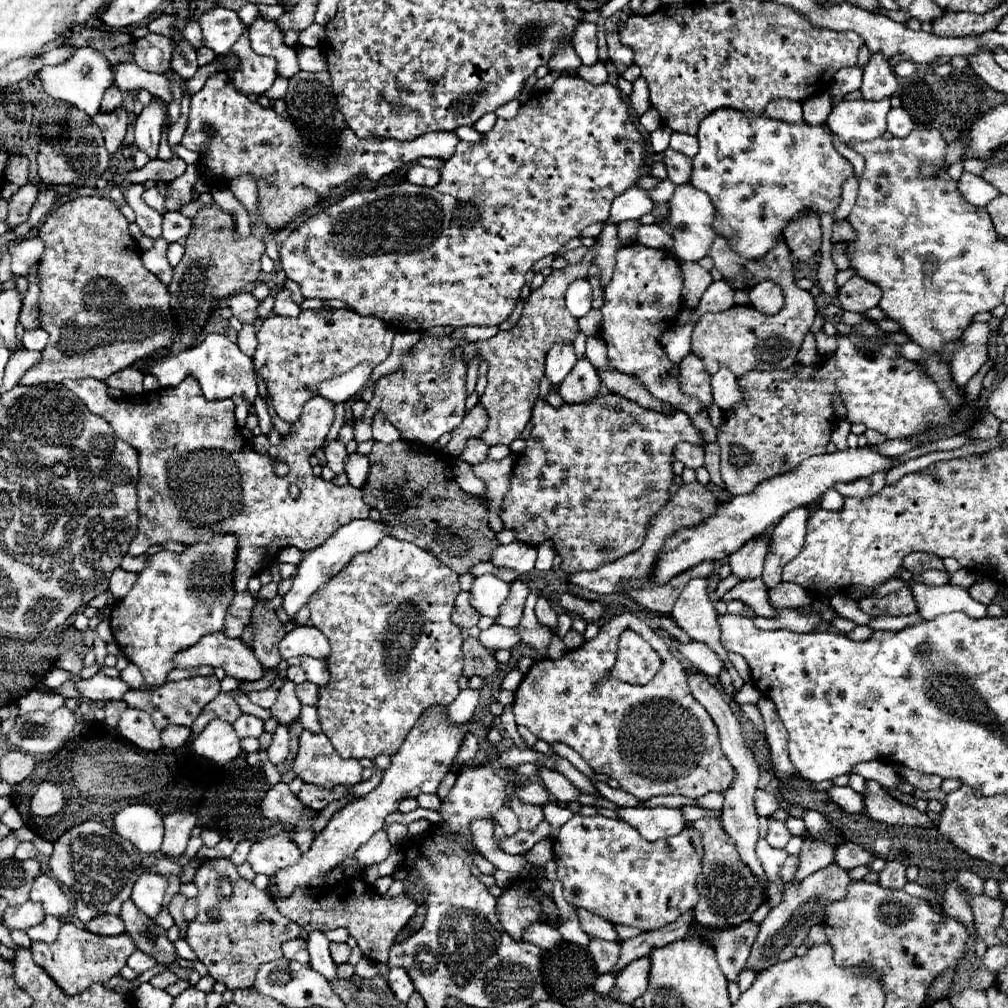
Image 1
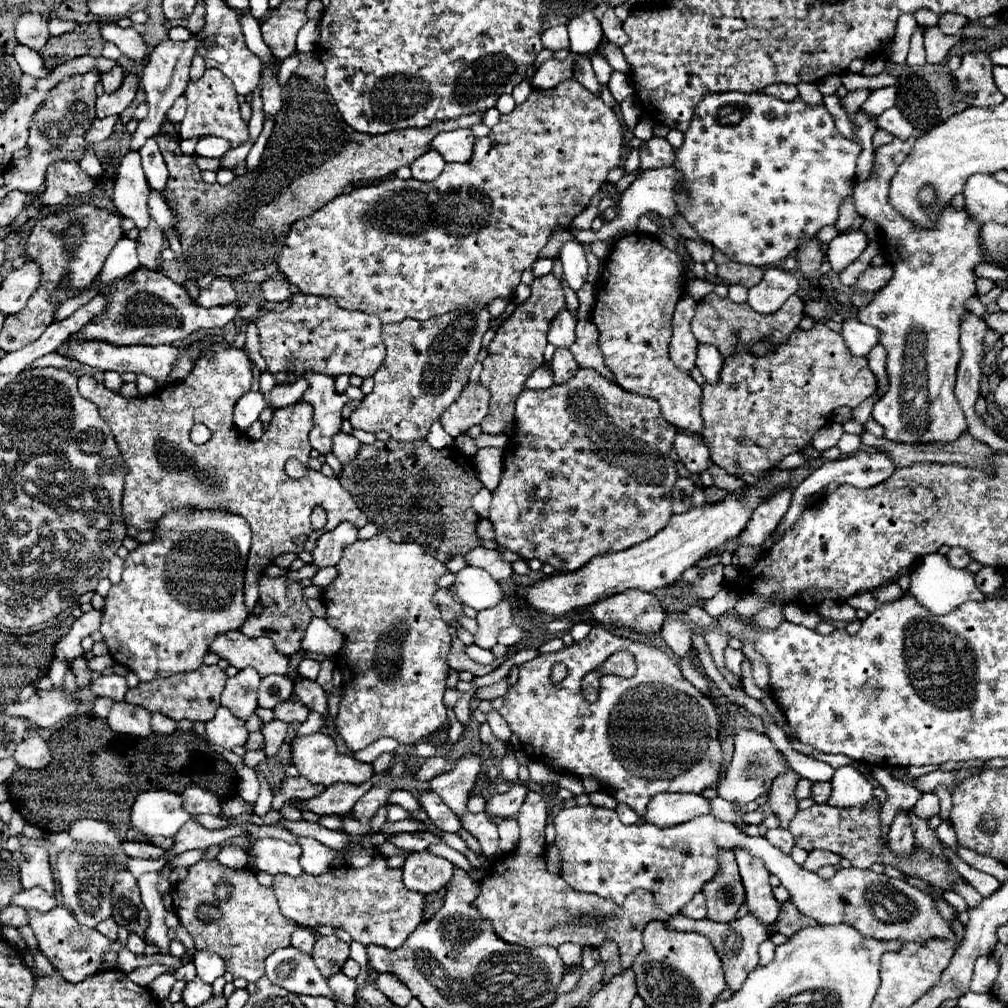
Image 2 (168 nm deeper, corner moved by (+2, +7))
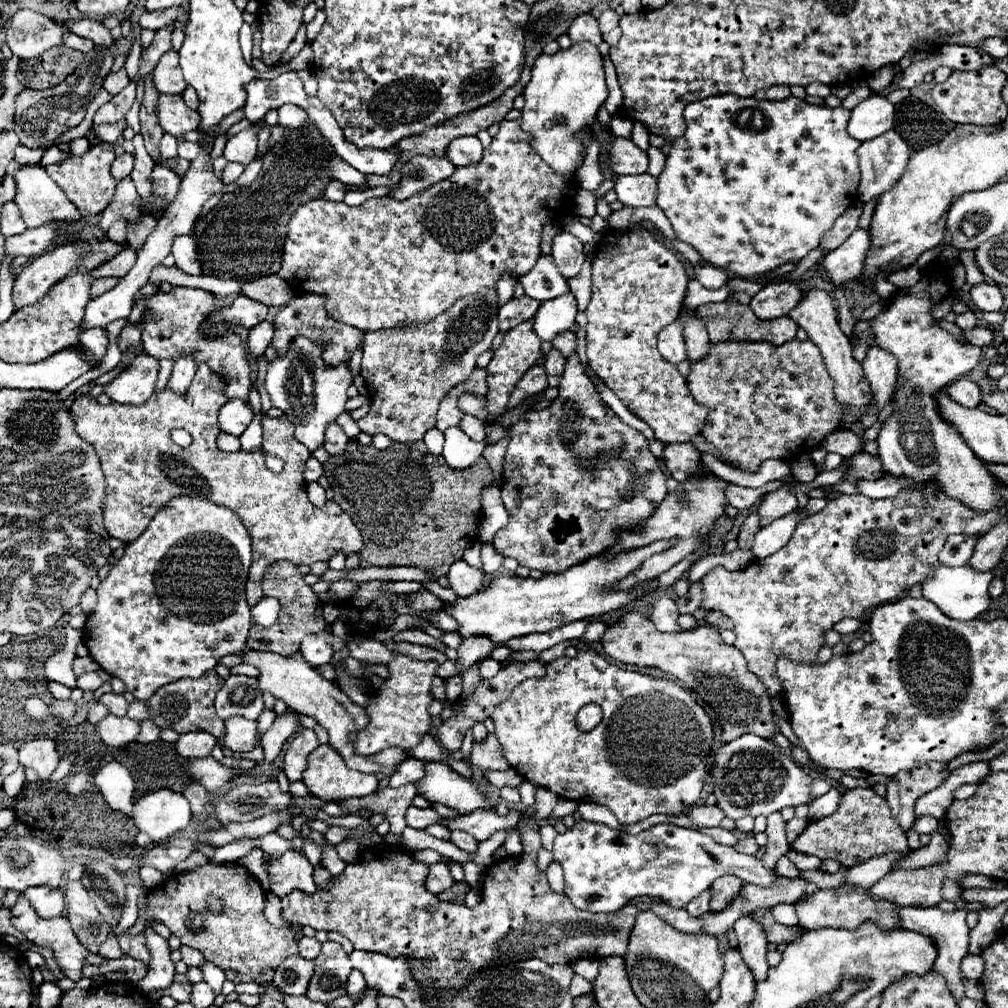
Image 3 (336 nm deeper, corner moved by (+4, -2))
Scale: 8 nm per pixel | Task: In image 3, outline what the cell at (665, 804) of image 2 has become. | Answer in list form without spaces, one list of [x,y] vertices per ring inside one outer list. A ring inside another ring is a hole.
[[[694,805],[684,813],[696,827],[718,827],[724,819],[724,811],[716,805]]]

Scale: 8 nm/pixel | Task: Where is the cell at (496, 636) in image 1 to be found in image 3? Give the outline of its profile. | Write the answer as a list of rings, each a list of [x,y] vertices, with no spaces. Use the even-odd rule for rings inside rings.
[[[442,609],[440,615],[438,615],[438,625],[436,627],[440,627],[442,631],[458,631],[458,621]]]

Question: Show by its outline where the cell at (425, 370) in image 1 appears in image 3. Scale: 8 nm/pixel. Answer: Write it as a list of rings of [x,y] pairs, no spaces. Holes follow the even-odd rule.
[[[482,289],[476,295],[464,297],[454,303],[440,319],[444,321],[430,321],[426,325],[412,325],[412,327],[394,327],[394,329],[380,329],[366,333],[364,339],[364,357],[362,357],[362,377],[368,385],[368,393],[372,397],[370,411],[358,419],[360,431],[368,435],[382,433],[390,437],[394,443],[410,443],[420,441],[428,429],[436,425],[436,411],[440,401],[446,393],[466,381],[476,367],[476,359],[480,353],[488,351],[492,339],[498,335],[498,297],[492,289]]]

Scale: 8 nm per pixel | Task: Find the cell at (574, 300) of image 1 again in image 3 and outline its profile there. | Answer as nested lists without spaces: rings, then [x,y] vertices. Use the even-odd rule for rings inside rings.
[[[558,233],[552,241],[552,257],[564,279],[572,279],[582,269],[584,245],[570,233]]]

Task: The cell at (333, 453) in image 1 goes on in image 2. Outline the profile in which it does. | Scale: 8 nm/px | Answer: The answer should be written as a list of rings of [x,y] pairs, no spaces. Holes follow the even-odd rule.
[[[304,372],[304,378],[310,382],[310,388],[300,398],[304,404],[310,404],[314,410],[314,426],[308,434],[310,444],[320,454],[330,452],[332,436],[340,432],[342,426],[342,408],[350,400],[362,400],[360,388],[348,386],[342,394],[334,388],[334,376],[318,374],[318,372]]]

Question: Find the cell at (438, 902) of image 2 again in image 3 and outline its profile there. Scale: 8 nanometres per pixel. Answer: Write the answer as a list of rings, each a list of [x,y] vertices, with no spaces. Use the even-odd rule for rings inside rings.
[[[454,883],[448,891],[444,891],[440,895],[440,899],[442,901],[450,901],[450,903],[464,903],[464,897],[466,897],[468,891],[470,891],[468,883]]]

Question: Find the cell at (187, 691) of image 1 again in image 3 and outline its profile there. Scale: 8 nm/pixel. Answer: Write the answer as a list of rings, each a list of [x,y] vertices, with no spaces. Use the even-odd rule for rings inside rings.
[[[214,669],[204,673],[204,677],[198,677],[198,679],[180,679],[180,681],[168,683],[168,685],[160,687],[146,701],[134,699],[128,707],[128,717],[134,721],[152,719],[162,729],[174,729],[178,733],[190,733],[190,731],[200,729],[200,731],[212,733],[214,737],[222,737],[224,721],[214,711],[214,697],[216,697],[220,685],[222,685],[222,679],[218,677],[218,673]]]

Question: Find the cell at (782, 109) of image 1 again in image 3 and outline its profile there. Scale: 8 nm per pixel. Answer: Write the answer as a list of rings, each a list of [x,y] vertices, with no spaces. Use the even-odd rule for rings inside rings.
[[[774,85],[772,89],[758,91],[754,97],[756,99],[770,99],[770,101],[784,101],[786,97],[790,97],[790,87],[788,85]]]

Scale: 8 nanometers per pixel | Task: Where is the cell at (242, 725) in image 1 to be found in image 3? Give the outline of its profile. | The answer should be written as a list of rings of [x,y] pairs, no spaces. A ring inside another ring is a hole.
[[[230,675],[222,689],[216,695],[216,713],[222,719],[230,719],[234,715],[240,715],[244,719],[258,719],[258,715],[264,711],[264,701],[262,701],[262,691],[258,689],[258,681],[254,677],[246,675]]]

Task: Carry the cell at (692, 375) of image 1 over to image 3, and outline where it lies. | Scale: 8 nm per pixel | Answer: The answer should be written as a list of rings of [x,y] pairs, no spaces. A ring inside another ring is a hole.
[[[680,315],[674,323],[666,325],[658,335],[658,351],[672,365],[686,361],[686,345],[684,345],[684,335],[682,335],[684,321],[686,319]]]

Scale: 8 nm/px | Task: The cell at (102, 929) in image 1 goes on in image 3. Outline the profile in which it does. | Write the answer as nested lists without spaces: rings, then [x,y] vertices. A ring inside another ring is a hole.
[[[110,933],[110,937],[100,945],[100,951],[98,951],[102,957],[108,957],[108,959],[118,959],[122,957],[122,949],[118,947],[118,939],[114,933]]]

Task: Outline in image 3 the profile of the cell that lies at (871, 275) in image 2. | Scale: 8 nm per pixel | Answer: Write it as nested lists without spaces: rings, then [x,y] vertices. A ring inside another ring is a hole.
[[[910,265],[908,269],[898,269],[898,271],[892,271],[888,273],[886,281],[892,283],[894,287],[898,289],[904,289],[904,287],[912,287],[914,283],[918,283],[922,277],[922,271],[918,265]]]

